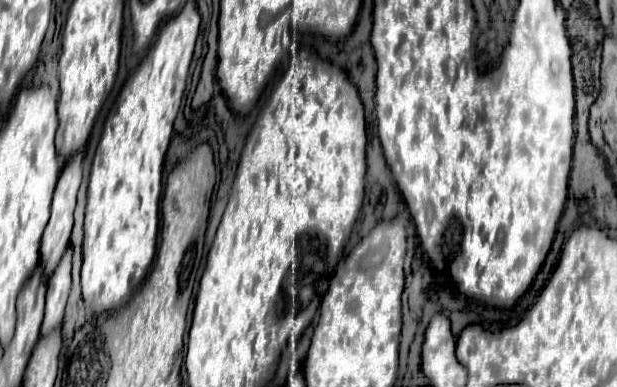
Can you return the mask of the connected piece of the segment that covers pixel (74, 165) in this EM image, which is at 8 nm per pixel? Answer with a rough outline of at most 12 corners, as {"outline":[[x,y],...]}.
{"outline":[[82,153],[56,185],[40,243],[44,277],[60,263],[74,227]]}

